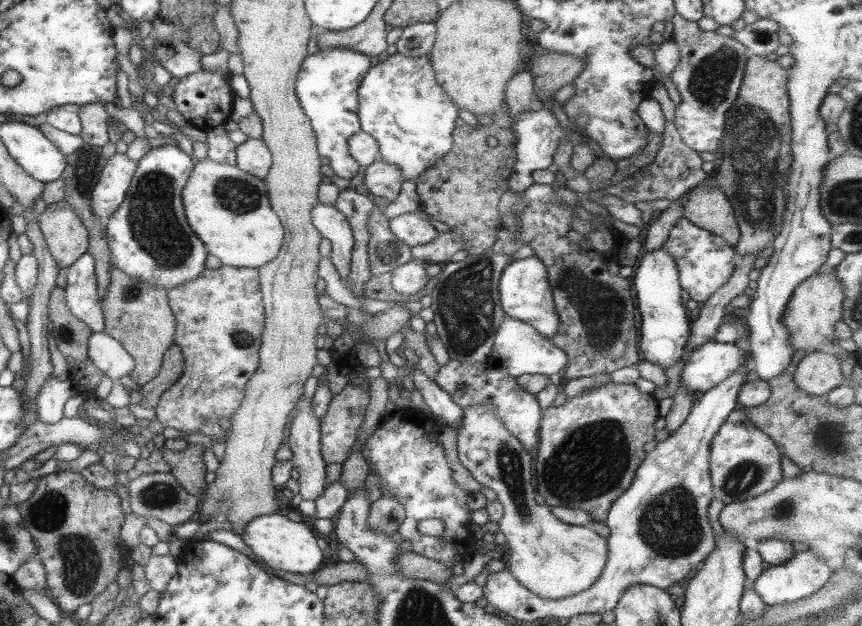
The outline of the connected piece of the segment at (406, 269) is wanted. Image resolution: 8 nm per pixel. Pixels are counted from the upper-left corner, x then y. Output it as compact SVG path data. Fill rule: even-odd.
M413 258L390 272L391 287L397 294L405 297L412 298L412 295L409 294L419 292L427 284L427 280L423 262Z

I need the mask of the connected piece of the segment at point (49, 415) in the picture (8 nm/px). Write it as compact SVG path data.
M50 373L50 376L43 382L35 400L34 406L39 422L55 424L62 417L66 400L73 397L74 392L68 381L59 382Z

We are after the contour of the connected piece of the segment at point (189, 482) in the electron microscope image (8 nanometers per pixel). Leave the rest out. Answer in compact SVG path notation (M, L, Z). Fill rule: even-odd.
M191 444L187 450L182 452L172 452L165 448L161 451L162 461L169 465L170 474L174 477L185 492L201 498L206 483L203 476L206 469L203 464L203 446L200 444Z

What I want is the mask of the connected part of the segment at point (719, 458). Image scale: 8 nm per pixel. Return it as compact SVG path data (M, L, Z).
M743 409L732 410L723 424L719 424L715 436L711 438L709 452L711 493L724 505L757 498L783 478L776 444L747 420Z

